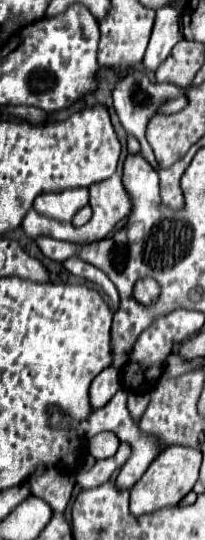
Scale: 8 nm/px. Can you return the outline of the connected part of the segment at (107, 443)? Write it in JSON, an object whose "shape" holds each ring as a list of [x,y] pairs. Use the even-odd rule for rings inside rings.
{"shape":[[[102,432],[102,434],[96,434],[92,440],[88,440],[88,452],[96,460],[114,456],[118,446],[120,446],[120,440],[114,436],[114,432]]]}

